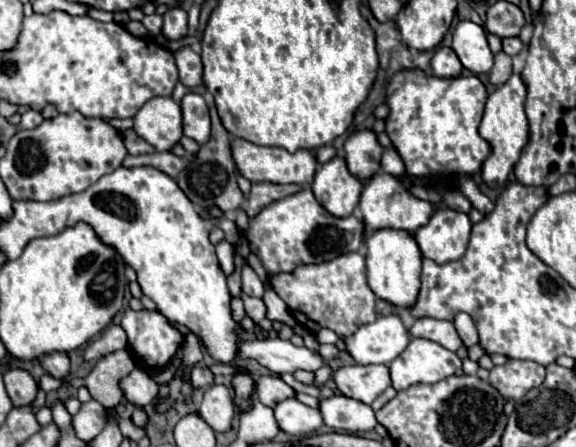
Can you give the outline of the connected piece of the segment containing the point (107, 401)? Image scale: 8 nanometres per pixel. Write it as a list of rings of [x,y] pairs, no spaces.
[[[127,349],[115,351],[105,355],[97,361],[95,369],[87,377],[77,377],[70,381],[71,385],[87,387],[91,397],[97,399],[103,407],[117,407],[121,401],[119,379],[127,377],[133,371],[133,359],[129,357]]]

